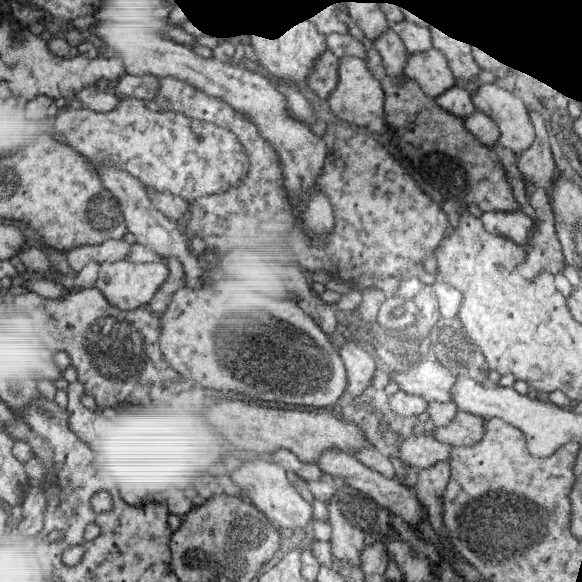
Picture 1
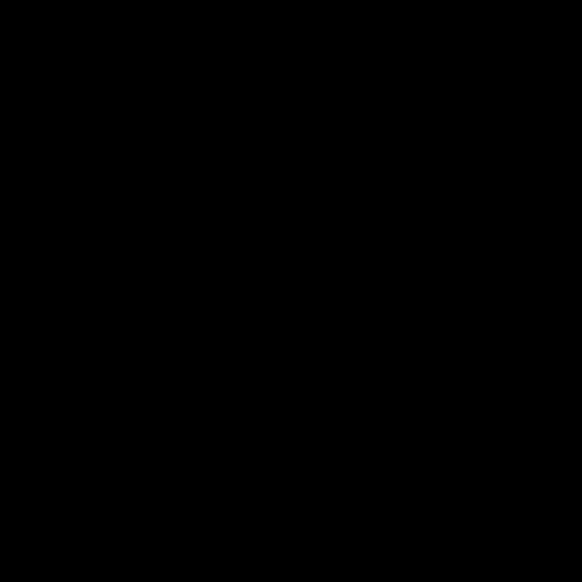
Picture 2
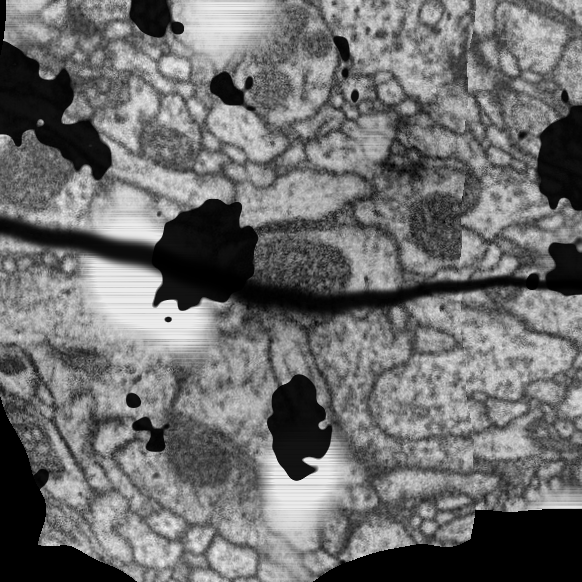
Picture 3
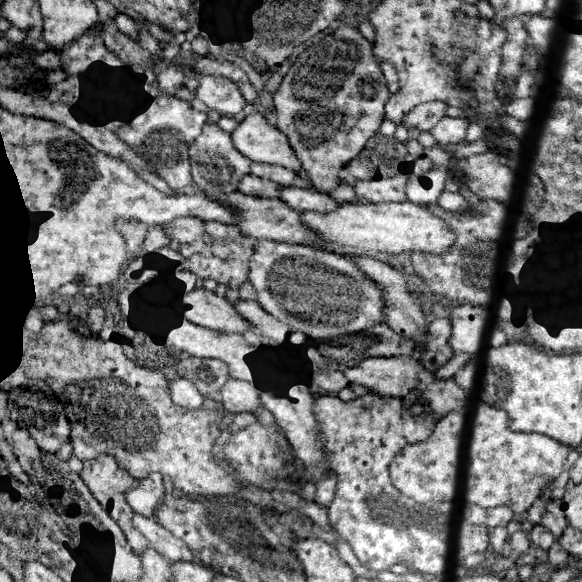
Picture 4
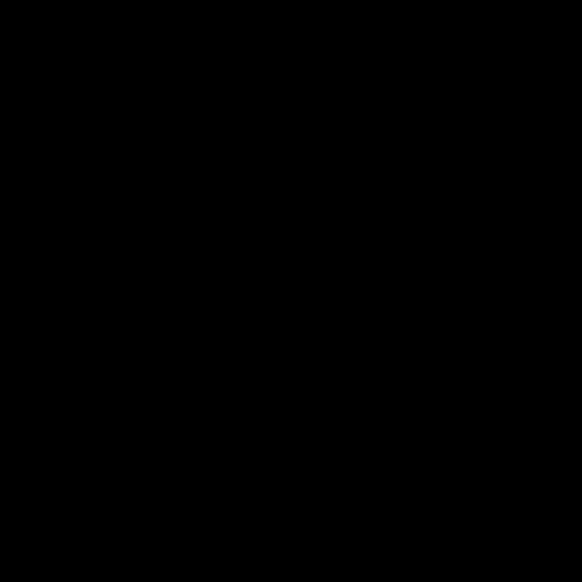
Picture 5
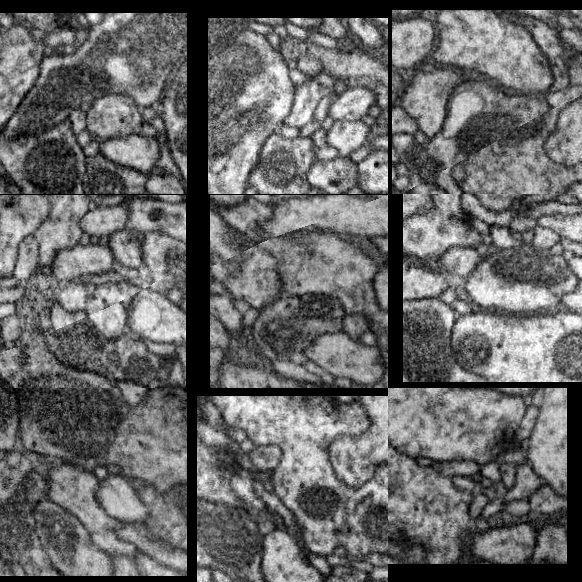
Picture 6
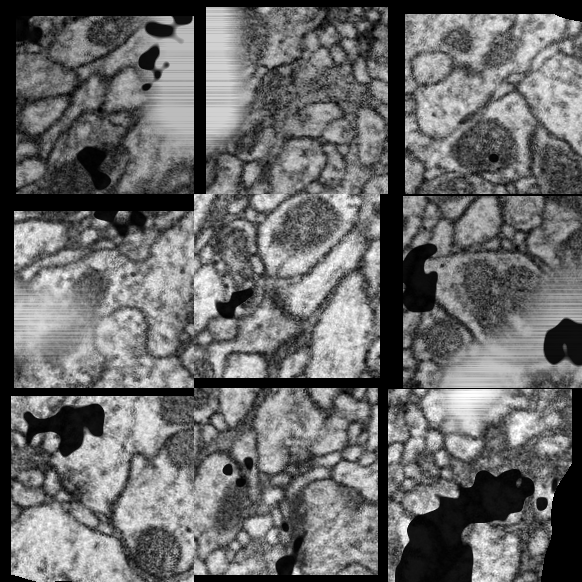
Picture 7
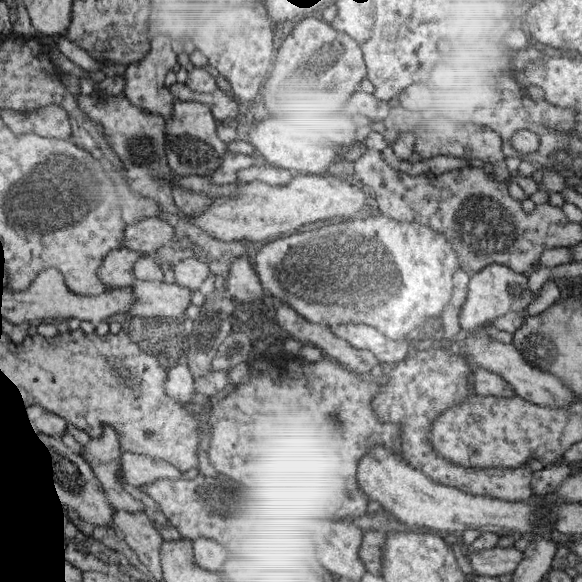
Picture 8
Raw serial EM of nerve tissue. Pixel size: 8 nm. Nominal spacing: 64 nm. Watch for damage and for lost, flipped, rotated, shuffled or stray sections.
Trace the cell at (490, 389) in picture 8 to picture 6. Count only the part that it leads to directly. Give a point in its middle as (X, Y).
(344, 359)

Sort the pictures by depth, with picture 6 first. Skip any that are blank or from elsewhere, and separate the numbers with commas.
6, 7, 4, 3, 1, 8

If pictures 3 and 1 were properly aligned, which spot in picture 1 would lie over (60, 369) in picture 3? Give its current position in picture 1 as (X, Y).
(538, 294)

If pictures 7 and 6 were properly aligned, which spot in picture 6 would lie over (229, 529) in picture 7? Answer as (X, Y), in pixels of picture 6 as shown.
(550, 263)

